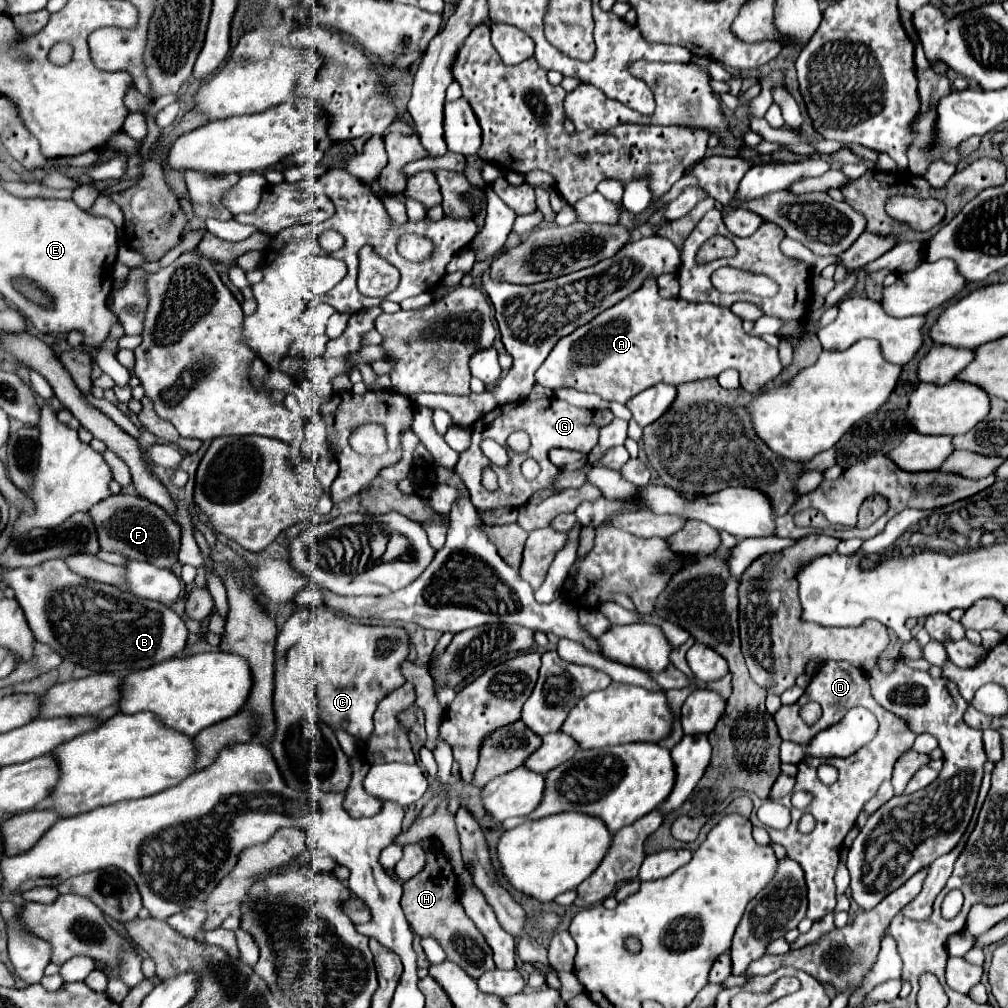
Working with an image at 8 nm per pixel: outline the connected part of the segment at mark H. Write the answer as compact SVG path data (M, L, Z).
M431 838L423 840L423 848L427 854L425 870L419 872L407 884L403 884L401 908L407 916L407 922L419 938L433 936L445 950L447 960L459 964L469 976L479 978L485 970L495 968L491 946L487 944L483 934L477 930L477 926L469 920L469 916L465 914L457 898L457 876L453 872L453 866L449 864L449 858L443 854L443 848L431 842Z

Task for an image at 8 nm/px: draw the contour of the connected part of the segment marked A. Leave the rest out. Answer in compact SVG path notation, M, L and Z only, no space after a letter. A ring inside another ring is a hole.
M649 276L639 290L625 296L619 304L607 308L603 314L595 316L591 322L577 328L573 334L561 338L541 368L535 372L537 384L557 390L557 388L575 388L579 392L595 392L605 400L615 400L625 404L639 392L667 382L679 386L683 382L715 378L723 370L735 368L741 374L743 390L755 394L769 380L781 372L781 362L777 350L771 348L761 338L751 338L741 328L741 318L737 318L729 308L715 304L697 304L681 298L661 298L657 288L657 278Z

